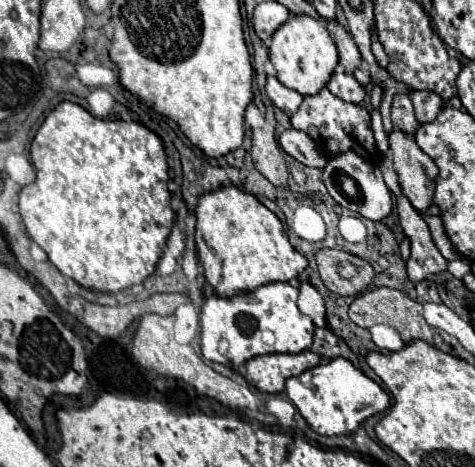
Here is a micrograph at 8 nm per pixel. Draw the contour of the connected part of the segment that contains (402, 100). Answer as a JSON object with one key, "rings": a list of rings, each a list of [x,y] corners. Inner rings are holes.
{"rings":[[[407,94],[395,96],[391,118],[393,118],[395,130],[401,130],[401,132],[405,132],[409,136],[413,136],[415,130],[421,126],[413,116],[413,104],[411,104],[411,98]]]}

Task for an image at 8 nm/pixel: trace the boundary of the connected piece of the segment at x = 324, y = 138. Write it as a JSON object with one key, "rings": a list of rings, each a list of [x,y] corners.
{"rings":[[[321,88],[313,96],[305,96],[299,110],[295,114],[291,114],[289,120],[291,120],[293,128],[309,134],[315,140],[315,144],[323,152],[329,152],[331,156],[353,150],[369,162],[377,160],[377,146],[375,146],[375,138],[373,138],[373,130],[371,130],[369,112],[363,110],[363,106],[347,104],[347,102],[335,98],[327,88]]]}

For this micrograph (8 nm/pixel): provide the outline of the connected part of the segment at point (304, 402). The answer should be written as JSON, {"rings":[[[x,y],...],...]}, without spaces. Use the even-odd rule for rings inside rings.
{"rings":[[[345,358],[329,360],[327,364],[319,364],[299,376],[287,378],[285,392],[305,422],[317,434],[325,436],[353,434],[365,418],[383,412],[389,406],[389,396],[383,392],[383,388]]]}

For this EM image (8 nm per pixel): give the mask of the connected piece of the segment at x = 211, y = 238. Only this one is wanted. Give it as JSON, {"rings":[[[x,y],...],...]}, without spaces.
{"rings":[[[223,186],[203,194],[195,216],[197,258],[207,282],[221,298],[233,298],[271,282],[291,282],[307,268],[307,260],[289,244],[281,220],[243,188]]]}

